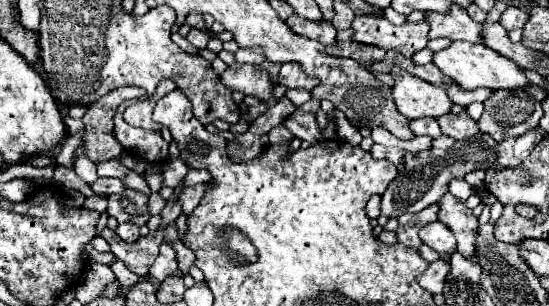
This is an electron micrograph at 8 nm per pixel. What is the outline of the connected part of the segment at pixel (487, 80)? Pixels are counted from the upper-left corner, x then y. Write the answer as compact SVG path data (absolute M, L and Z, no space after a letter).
M454 41L448 49L440 49L434 53L432 61L444 75L448 75L452 81L456 81L464 91L472 91L478 87L488 87L492 91L496 89L508 89L508 91L524 91L530 81L524 75L524 69L520 69L514 61L508 61L500 53L488 49L482 43L466 43L466 41Z

